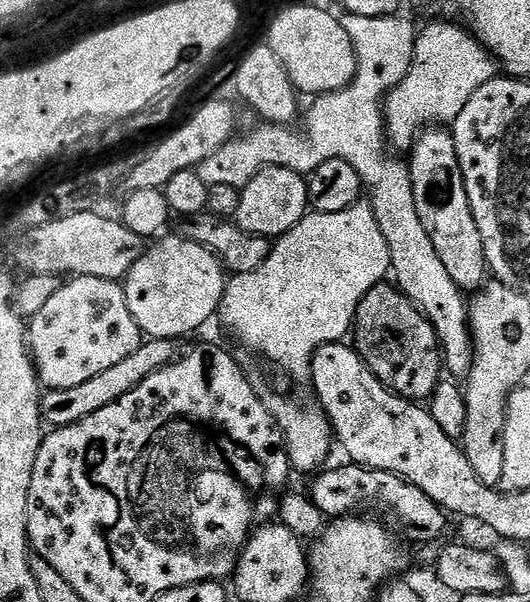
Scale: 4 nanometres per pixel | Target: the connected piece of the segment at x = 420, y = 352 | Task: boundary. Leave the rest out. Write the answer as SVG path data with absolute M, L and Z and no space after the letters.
M394 283L373 286L373 290L361 298L353 325L354 336L355 351L390 392L407 400L430 401L445 372L439 339L431 323L423 317L423 311Z

